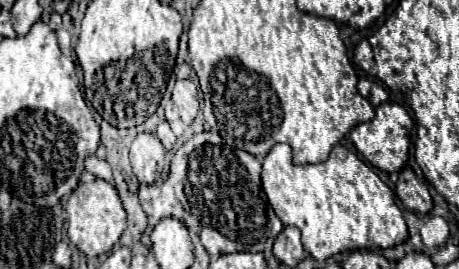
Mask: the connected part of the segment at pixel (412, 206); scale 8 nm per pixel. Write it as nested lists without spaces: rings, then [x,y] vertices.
[[[404,168],[398,174],[396,182],[396,196],[404,204],[406,210],[416,214],[428,214],[432,210],[432,198],[428,186],[422,184],[410,168]]]

